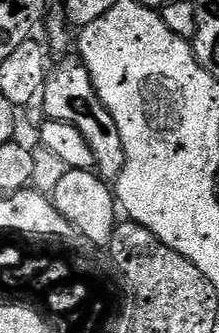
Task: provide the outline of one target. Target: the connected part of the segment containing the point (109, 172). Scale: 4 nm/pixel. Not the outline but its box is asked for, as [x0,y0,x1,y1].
[40,58,124,181]

